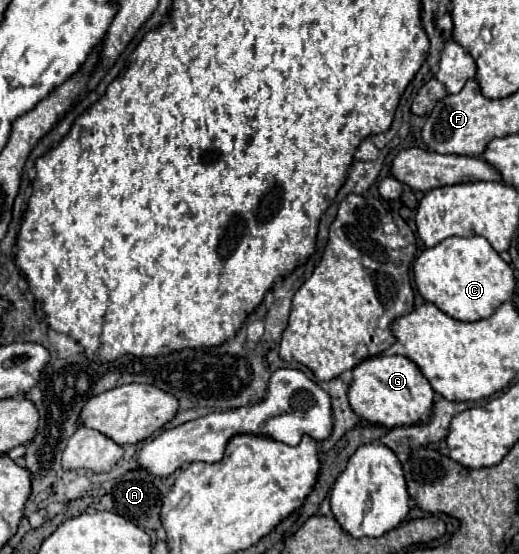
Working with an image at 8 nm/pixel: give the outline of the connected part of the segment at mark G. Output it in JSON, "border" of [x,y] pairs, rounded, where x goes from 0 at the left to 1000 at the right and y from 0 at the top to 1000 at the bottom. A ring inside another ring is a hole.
{"border":[[[728,641],[713,644],[682,662],[682,684],[674,691],[674,731],[686,749],[713,764],[740,771],[771,767],[817,767],[832,756],[836,738],[836,702],[829,688],[813,677],[809,662],[778,641]]]}

